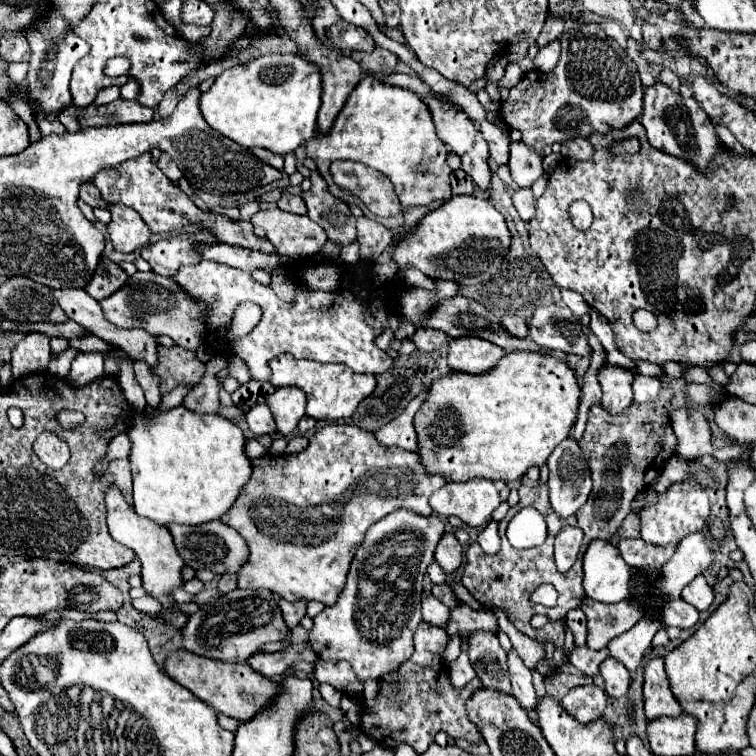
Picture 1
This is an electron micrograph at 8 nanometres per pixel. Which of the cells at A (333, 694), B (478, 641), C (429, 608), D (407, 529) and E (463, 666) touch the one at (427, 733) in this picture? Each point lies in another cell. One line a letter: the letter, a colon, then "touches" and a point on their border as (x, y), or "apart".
A: touches (332, 686)
B: touches (479, 680)
C: touches (432, 624)
D: touches (409, 657)
E: touches (451, 681)

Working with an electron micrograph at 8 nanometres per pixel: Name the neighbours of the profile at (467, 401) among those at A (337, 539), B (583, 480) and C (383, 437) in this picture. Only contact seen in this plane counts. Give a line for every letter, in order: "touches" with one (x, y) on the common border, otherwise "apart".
A: touches (430, 471)
B: touches (556, 446)
C: touches (413, 419)

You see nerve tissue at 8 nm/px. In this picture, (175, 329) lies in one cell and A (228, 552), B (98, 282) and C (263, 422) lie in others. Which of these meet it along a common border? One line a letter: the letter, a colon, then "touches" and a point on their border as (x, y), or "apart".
A: apart
B: touches (115, 291)
C: apart

